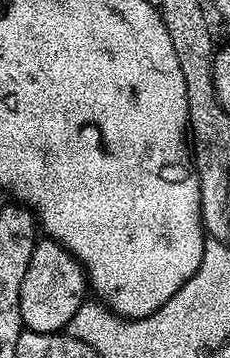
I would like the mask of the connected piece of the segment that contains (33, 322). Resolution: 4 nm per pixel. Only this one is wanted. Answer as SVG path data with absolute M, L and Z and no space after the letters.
M43 237L35 241L28 269L20 284L20 314L27 330L55 334L63 331L72 316L79 310L88 296L86 271L58 242Z

